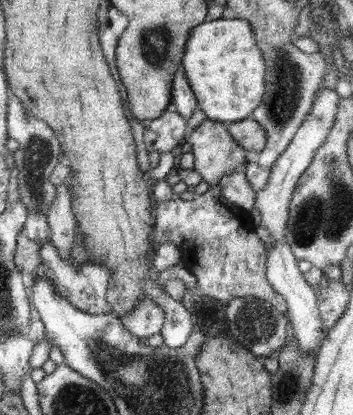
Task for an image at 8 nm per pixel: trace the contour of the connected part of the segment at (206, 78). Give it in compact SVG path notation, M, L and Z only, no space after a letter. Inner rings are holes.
M223 16L221 19L202 22L189 34L181 63L181 70L186 73L186 79L194 91L200 110L203 110L210 120L225 124L244 121L260 104L264 94L264 59L262 51L256 46L252 27L247 20Z

